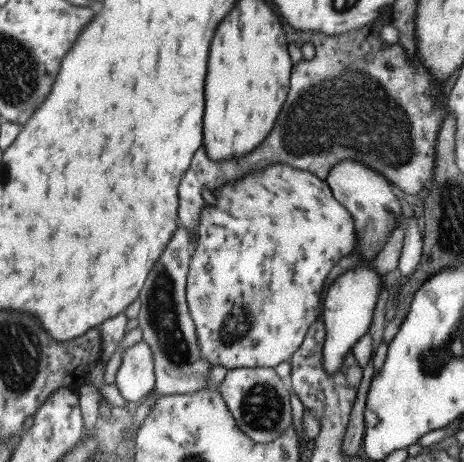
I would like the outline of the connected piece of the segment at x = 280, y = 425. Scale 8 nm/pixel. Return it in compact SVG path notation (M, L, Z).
M232 368L227 369L217 390L232 414L234 424L251 440L265 444L277 440L292 426L289 388L277 376L274 368Z

